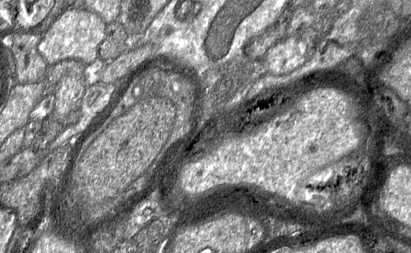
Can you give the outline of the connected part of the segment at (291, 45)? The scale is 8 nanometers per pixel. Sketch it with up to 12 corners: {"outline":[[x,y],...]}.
{"outline":[[286,36],[263,59],[269,74],[288,74],[306,62],[303,42]]}

